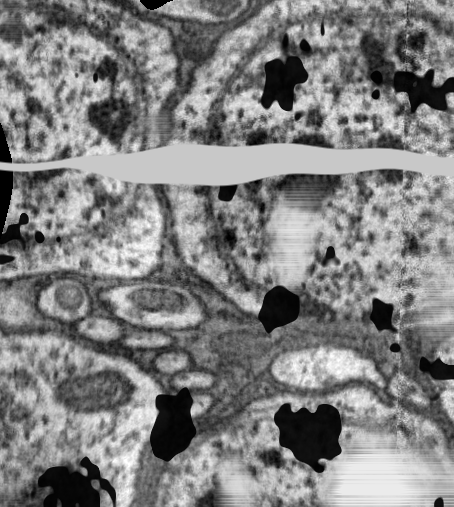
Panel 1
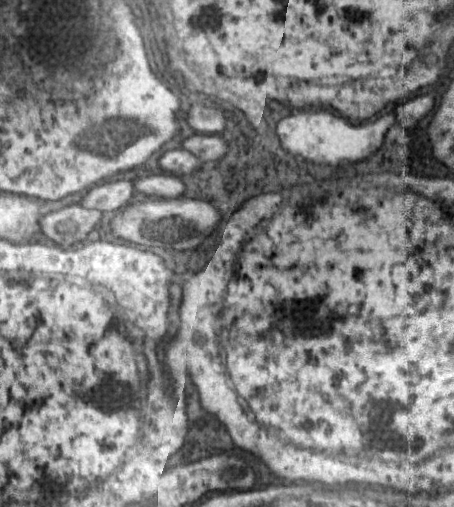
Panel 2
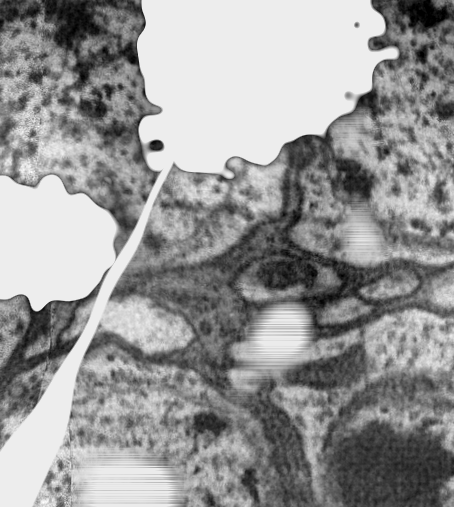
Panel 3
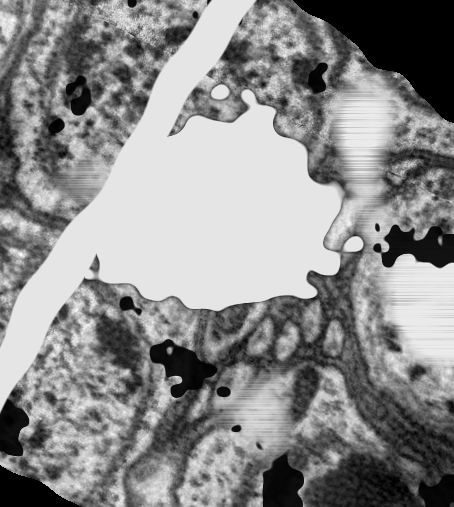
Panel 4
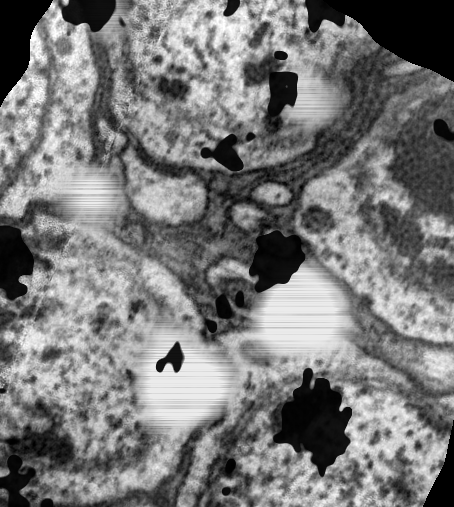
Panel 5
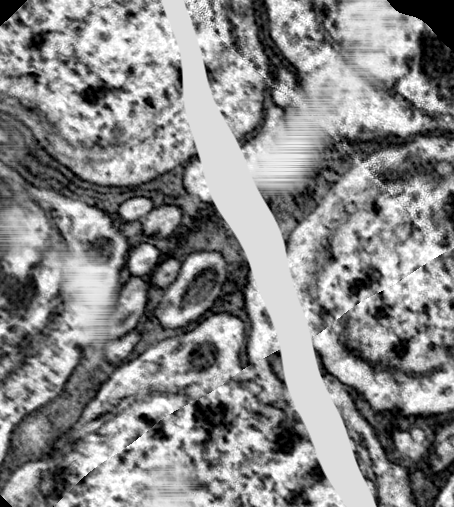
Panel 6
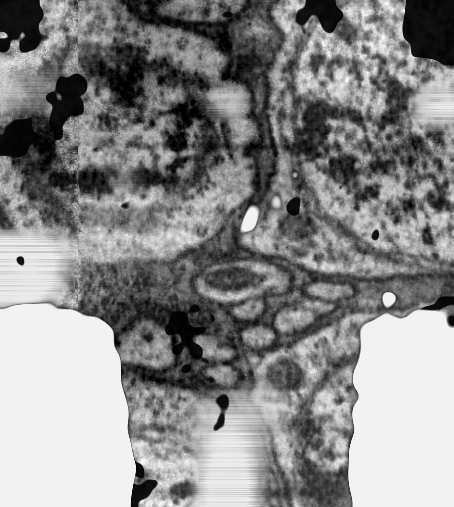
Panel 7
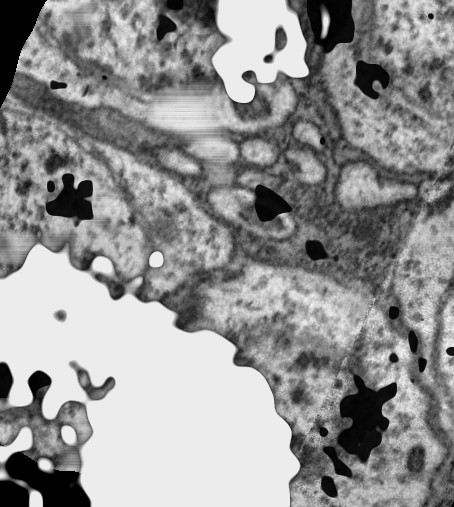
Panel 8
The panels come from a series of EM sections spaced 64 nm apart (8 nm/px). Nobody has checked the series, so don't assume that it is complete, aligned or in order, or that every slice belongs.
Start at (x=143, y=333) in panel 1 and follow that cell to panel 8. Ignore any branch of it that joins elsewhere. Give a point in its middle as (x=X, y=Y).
(x=255, y=178)

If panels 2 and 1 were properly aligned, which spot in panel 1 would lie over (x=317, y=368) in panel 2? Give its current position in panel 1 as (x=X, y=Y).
(x=314, y=108)

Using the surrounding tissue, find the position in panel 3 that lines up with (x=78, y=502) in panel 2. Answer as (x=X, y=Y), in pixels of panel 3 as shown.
(x=391, y=0)

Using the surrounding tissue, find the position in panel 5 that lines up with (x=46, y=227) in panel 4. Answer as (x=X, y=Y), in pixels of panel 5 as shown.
(x=199, y=463)

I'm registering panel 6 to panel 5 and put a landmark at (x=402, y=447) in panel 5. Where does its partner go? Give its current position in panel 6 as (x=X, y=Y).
(x=126, y=480)

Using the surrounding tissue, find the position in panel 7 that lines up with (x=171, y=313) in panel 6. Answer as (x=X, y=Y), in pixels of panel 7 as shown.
(x=287, y=280)

